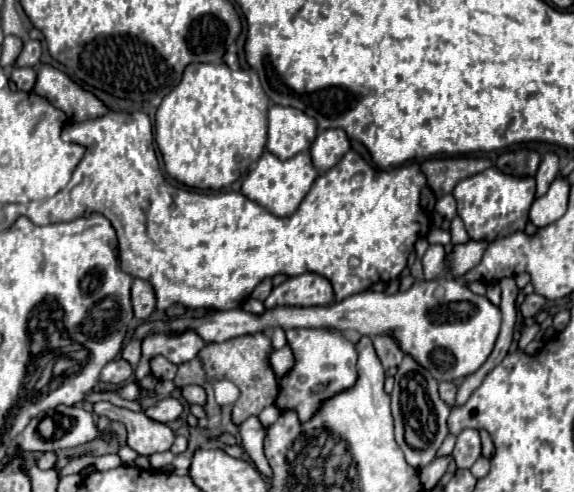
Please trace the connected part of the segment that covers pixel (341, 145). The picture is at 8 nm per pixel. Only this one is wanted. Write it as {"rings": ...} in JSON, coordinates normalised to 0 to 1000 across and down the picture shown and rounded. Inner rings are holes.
{"rings":[[[578,260],[578,264],[564,264],[554,272],[554,280],[547,285],[544,301],[540,301],[540,317],[544,329],[554,346],[568,350],[575,346],[603,309],[610,305],[610,285],[603,276],[603,268],[596,268],[592,260]]]}

